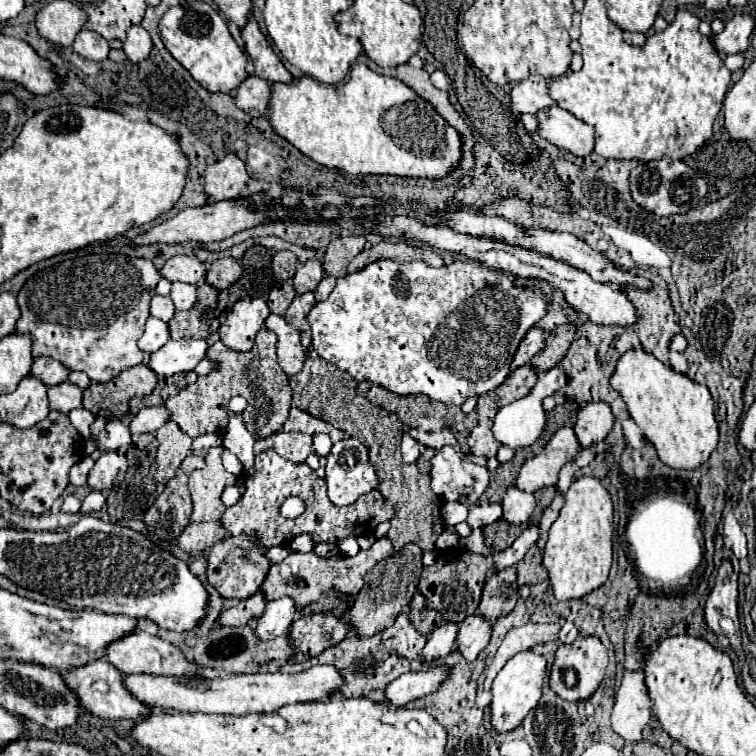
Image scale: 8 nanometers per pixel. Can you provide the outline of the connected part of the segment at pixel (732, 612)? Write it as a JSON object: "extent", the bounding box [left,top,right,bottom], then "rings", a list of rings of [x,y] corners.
{"extent":[704,561,738,635],"rings":[[[722,561],[716,577],[716,585],[712,593],[708,595],[704,617],[708,627],[720,635],[722,629],[718,625],[720,617],[730,617],[734,623],[738,623],[738,574],[734,573],[730,561]]]}

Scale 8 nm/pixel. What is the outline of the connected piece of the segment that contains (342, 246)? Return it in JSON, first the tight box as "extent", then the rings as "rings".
{"extent":[324,235,366,277],"rings":[[[350,235],[350,237],[338,237],[330,241],[326,253],[324,253],[324,271],[326,275],[334,277],[344,277],[348,263],[364,249],[366,237],[364,235]]]}

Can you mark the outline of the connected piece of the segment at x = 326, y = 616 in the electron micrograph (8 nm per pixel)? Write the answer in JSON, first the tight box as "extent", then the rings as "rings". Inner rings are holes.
{"extent":[290,613,352,661],"rings":[[[332,613],[300,615],[292,627],[290,637],[294,641],[294,657],[290,661],[306,661],[320,655],[324,649],[352,635],[352,625]],[[304,655],[304,657],[302,657]]]}

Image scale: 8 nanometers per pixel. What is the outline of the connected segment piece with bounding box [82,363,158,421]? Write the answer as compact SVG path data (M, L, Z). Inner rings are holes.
M140 363L122 371L108 383L92 383L84 391L82 405L106 421L124 419L128 415L128 401L132 397L144 397L152 393L156 383L158 375L146 363Z

